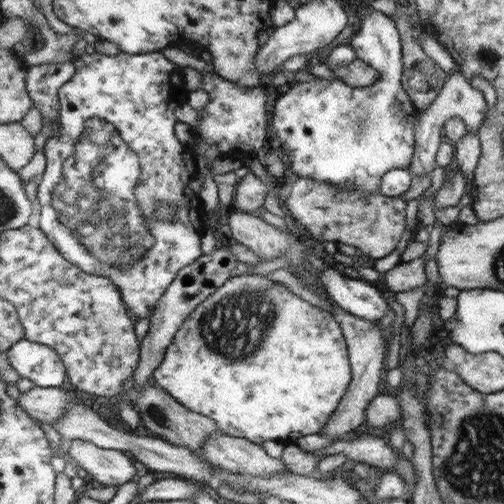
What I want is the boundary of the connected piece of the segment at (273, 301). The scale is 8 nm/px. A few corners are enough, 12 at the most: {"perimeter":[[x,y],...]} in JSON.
{"perimeter":[[268,275],[195,308],[157,385],[295,444],[351,384],[334,314]]}

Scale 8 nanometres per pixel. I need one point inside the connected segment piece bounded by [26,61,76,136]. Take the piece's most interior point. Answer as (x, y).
(44, 82)

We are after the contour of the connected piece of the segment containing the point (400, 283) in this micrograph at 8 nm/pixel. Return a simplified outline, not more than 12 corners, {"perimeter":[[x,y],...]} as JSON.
{"perimeter":[[424,254],[399,262],[383,274],[391,292],[431,285]]}

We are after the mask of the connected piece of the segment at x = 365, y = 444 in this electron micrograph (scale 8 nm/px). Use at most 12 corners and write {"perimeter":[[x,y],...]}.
{"perimeter":[[367,431],[357,440],[337,441],[311,454],[344,454],[371,466],[391,470],[413,484],[409,459]]}

